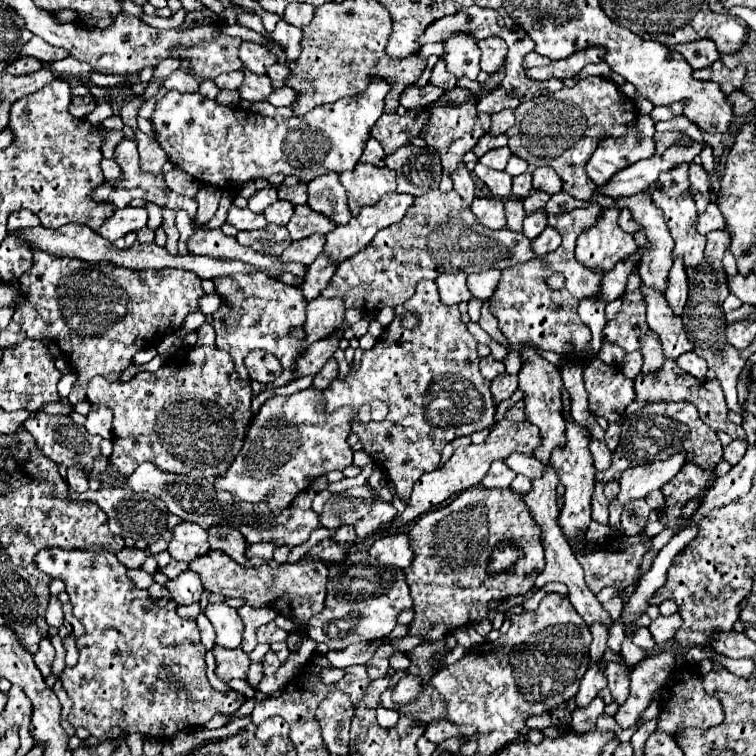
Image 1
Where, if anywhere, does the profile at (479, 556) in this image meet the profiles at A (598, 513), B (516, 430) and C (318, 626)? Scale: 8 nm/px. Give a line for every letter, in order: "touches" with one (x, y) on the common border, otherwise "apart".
A: apart
B: touches (442, 504)
C: touches (408, 588)

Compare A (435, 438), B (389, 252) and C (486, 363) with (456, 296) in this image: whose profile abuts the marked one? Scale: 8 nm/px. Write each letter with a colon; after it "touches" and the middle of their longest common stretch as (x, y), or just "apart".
A: touches (439, 297)
B: touches (451, 272)
C: apart

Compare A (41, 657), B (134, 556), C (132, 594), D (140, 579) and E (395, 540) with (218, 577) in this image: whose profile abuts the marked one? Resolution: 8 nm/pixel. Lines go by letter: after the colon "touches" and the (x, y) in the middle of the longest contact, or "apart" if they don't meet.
A: apart
B: apart
C: apart
D: apart
E: apart

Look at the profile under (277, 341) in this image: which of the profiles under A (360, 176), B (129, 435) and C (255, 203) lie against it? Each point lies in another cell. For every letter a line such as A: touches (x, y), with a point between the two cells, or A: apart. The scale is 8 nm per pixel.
A: apart
B: touches (227, 353)
C: apart

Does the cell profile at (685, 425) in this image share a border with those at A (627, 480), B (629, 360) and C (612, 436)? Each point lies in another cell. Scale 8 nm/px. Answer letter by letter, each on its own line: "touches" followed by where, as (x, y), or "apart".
A: touches (655, 459)
B: apart
C: touches (619, 437)

